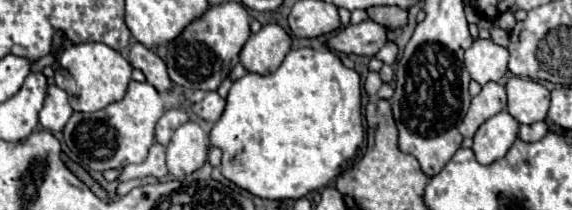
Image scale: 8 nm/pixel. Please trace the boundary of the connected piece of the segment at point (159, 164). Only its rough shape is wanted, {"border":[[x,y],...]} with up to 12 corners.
{"border":[[153,144],[141,164],[127,164],[119,182],[167,176],[165,146]]}

